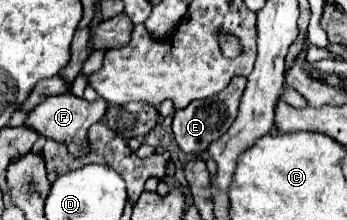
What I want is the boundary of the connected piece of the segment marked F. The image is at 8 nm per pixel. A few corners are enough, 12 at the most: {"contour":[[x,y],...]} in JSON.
{"contour":[[72,93],[48,97],[24,125],[82,153],[108,105]]}

